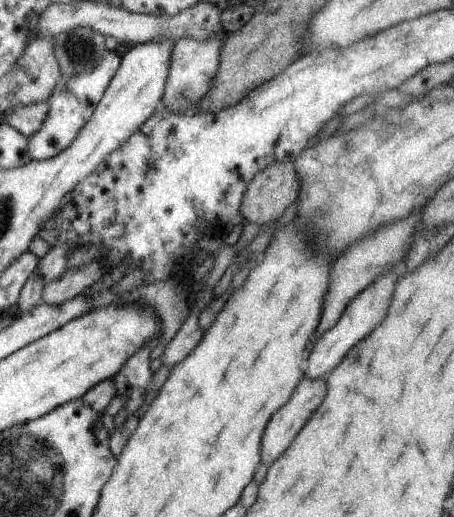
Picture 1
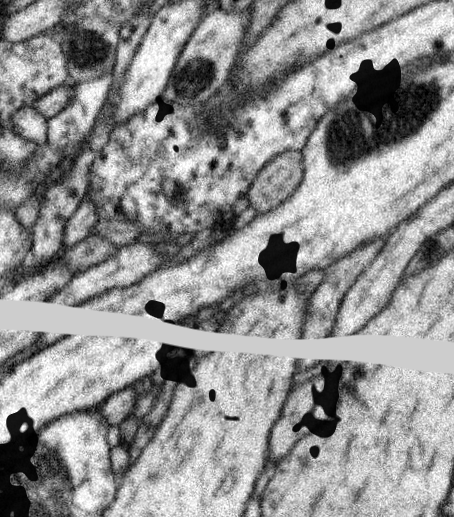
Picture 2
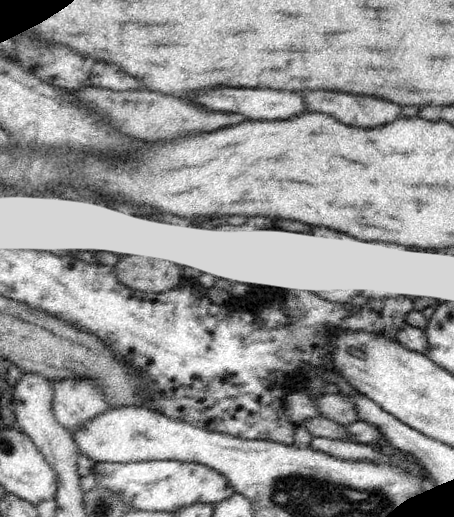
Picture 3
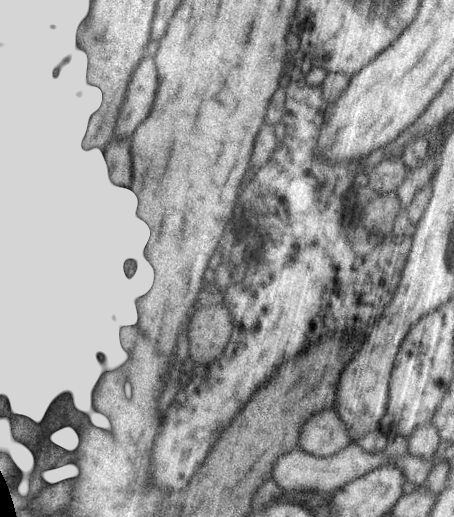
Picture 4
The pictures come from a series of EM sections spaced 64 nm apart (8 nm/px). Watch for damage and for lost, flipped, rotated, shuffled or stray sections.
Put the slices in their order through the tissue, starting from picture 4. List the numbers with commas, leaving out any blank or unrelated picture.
4, 3, 1, 2

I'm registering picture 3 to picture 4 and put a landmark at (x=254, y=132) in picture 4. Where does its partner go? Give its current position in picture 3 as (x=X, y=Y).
(x=358, y=233)

